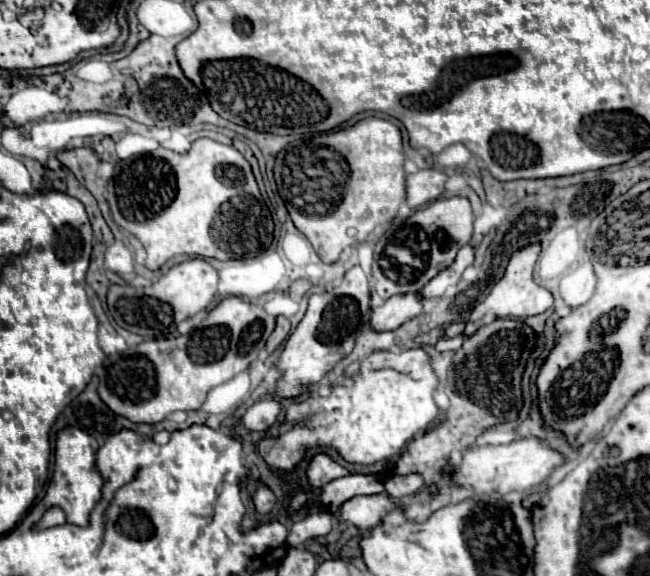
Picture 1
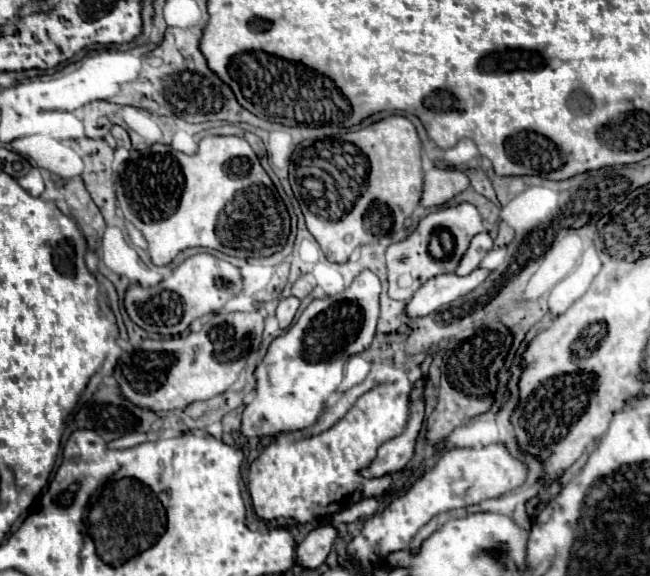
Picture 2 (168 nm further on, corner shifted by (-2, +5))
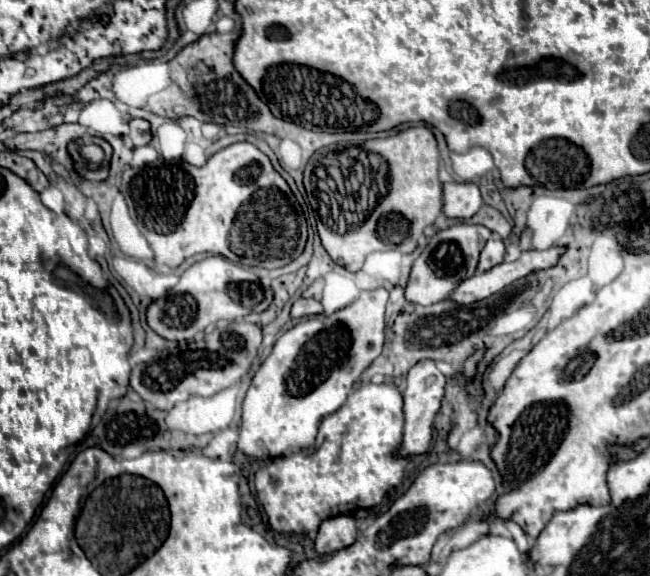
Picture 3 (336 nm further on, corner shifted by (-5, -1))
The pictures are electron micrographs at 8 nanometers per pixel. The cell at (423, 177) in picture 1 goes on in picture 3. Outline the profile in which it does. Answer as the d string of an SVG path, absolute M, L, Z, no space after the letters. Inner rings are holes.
M445 183L443 213L451 219L471 219L483 205L481 191L475 183Z

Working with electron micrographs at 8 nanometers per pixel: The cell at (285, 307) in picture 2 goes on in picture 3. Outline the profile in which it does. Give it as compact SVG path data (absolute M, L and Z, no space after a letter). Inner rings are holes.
M301 297L293 303L293 309L291 309L291 317L307 317L307 315L319 315L319 313L323 313L323 305L317 299Z

